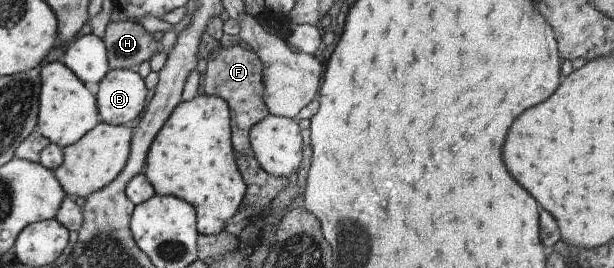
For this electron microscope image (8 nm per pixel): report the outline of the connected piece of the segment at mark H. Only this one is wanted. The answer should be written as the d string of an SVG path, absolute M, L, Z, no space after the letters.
M130 20L109 21L101 38L110 70L129 70L160 50L148 32Z

